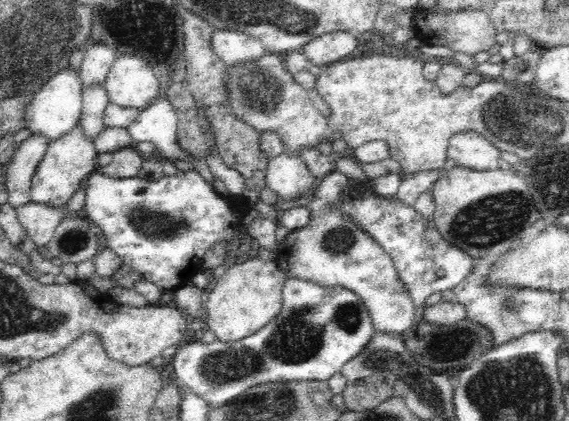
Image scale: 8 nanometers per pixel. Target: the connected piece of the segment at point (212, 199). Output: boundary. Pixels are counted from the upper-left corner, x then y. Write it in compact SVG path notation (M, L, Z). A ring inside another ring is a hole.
M192 169L188 172L177 172L175 176L164 176L157 181L151 181L143 178L110 178L105 174L100 174L97 170L92 173L88 179L82 184L85 189L85 200L84 200L84 208L82 211L82 216L86 218L90 218L90 222L94 222L100 229L104 238L107 240L108 247L117 255L123 262L141 274L141 278L145 280L149 280L149 282L155 283L158 288L163 292L172 292L174 289L177 289L180 286L187 285L189 281L194 277L197 271L202 268L202 260L203 256L205 256L205 252L215 244L215 242L219 242L219 240L231 240L233 238L233 234L235 234L235 230L237 230L237 226L241 224L241 218L243 218L243 214L245 211L249 212L251 210L250 204L248 204L242 196L239 198L235 198L233 200L233 206L231 206L231 202L229 200L225 200L225 198L221 198L221 196L217 196L213 190L211 190L211 186L207 186L205 182L203 182L203 178L201 178L200 174L197 174L197 171Z

